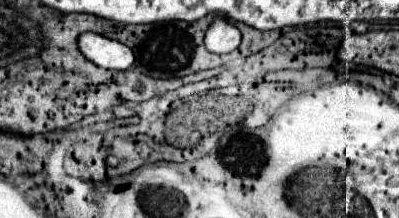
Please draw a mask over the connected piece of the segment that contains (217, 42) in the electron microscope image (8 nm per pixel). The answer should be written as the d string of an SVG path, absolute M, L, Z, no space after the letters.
M217 18L205 34L205 46L209 52L215 54L233 52L239 44L241 44L241 32L225 18Z

